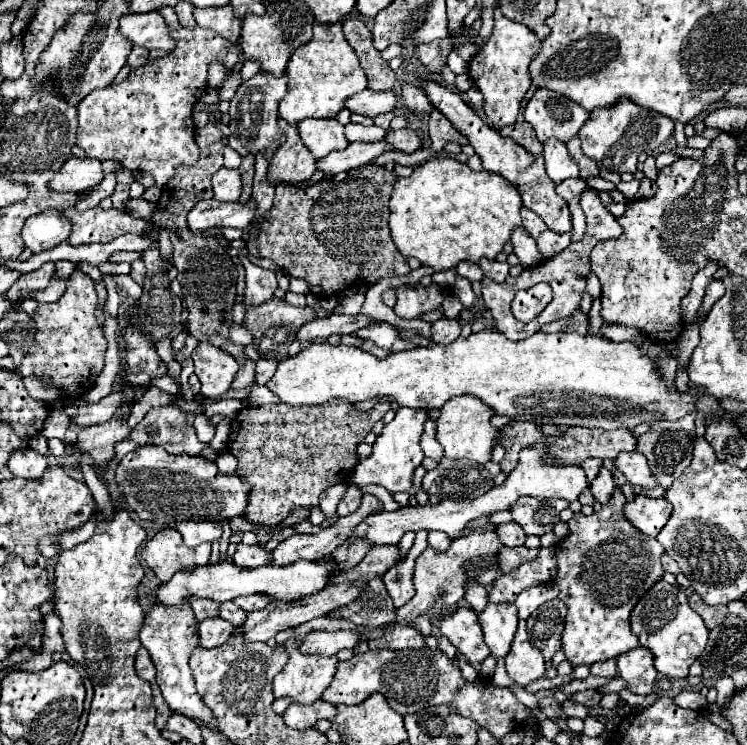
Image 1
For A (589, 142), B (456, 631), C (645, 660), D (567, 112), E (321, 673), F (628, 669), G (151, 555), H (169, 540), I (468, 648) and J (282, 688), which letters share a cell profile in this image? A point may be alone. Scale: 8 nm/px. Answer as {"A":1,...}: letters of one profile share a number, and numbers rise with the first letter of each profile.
{"A":1,"B":2,"C":3,"D":4,"E":5,"F":3,"G":6,"H":6,"I":2,"J":5}

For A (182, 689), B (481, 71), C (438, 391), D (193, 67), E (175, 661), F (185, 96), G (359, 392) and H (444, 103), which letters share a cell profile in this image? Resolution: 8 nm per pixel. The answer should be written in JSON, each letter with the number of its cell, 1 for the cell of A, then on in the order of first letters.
{"A":1,"B":2,"C":3,"D":4,"E":1,"F":4,"G":3,"H":5}

